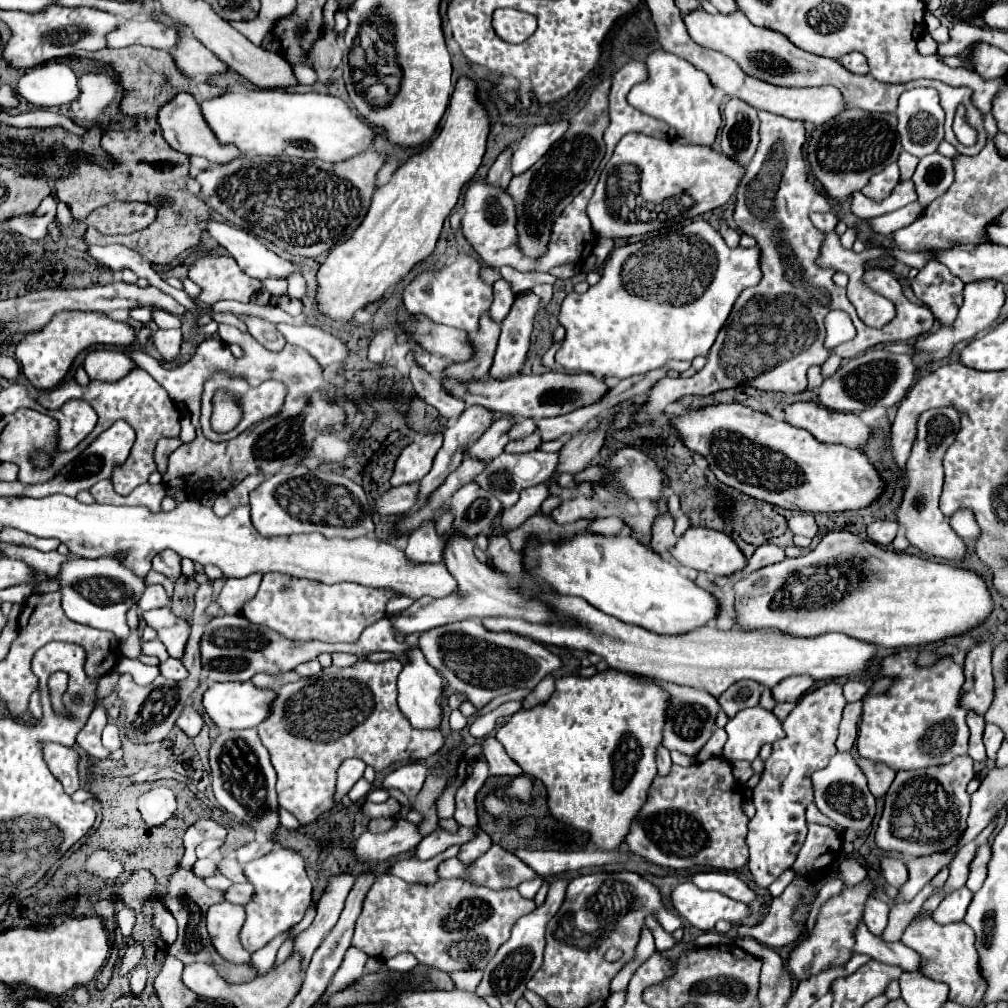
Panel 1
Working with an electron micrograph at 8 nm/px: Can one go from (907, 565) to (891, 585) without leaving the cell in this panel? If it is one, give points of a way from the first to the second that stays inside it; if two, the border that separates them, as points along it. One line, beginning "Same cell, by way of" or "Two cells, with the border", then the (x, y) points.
Same cell, by way of (901, 576)

